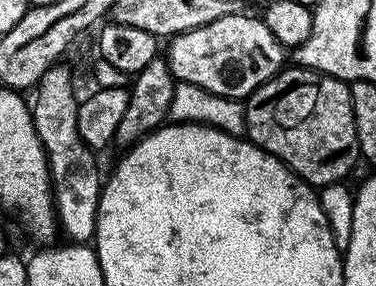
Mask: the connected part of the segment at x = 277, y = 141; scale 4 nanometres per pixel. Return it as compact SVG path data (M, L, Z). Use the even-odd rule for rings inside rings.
M285 67L280 70L279 73L276 74L275 77L272 77L265 83L262 87L258 87L254 90L253 93L248 96L246 99L246 104L244 106L244 114L246 115L246 137L247 140L254 142L257 147L260 149L264 149L269 153L270 156L278 158L278 160L283 163L283 165L288 166L289 169L292 170L293 173L296 173L303 179L303 181L307 181L309 185L313 187L323 187L325 185L329 185L330 183L334 183L335 181L344 181L347 178L347 173L351 171L352 168L355 167L356 161L358 165L358 158L360 157L360 148L358 147L358 139L356 138L356 128L354 127L354 111L352 110L352 104L350 103L350 91L348 90L348 85L343 81L339 81L336 77L331 77L330 75L326 75L325 73L317 73L314 69L305 69L303 67Z

